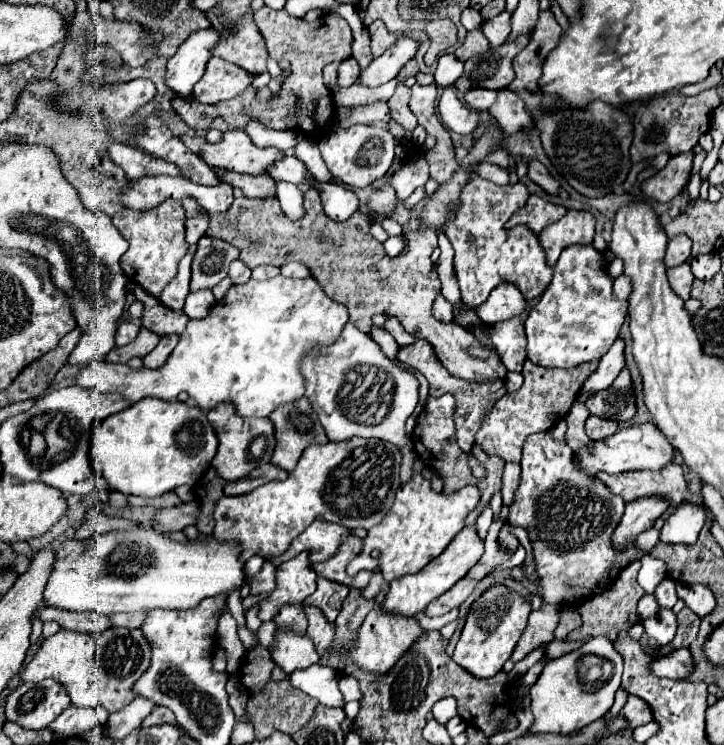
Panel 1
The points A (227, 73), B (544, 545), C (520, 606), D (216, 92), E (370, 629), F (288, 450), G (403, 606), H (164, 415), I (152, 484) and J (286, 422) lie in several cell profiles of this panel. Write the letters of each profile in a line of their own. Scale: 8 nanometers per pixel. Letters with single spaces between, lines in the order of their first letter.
A D
B
C
E
F J
G
H I

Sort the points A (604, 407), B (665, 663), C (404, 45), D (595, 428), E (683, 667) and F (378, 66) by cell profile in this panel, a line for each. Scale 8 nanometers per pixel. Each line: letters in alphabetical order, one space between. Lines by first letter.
A
B E
C F
D

